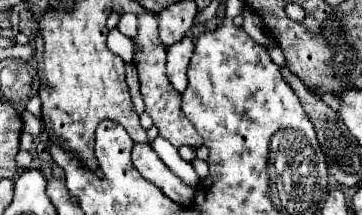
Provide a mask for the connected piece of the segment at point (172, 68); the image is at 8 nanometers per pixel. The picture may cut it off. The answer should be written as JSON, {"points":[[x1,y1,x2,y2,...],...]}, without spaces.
{"points":[[183,38,175,46,169,46,167,50,167,76,177,92,183,92,187,86,187,66,193,56,193,40]]}

